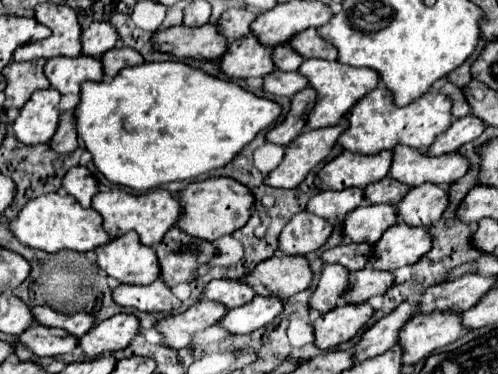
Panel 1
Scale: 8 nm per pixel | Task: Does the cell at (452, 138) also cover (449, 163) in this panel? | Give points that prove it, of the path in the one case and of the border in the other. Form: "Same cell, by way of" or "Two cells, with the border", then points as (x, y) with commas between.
Two cells, with the border (423, 151), (423, 153), (426, 156), (437, 157), (443, 156), (444, 154), (449, 154), (450, 152), (458, 151)

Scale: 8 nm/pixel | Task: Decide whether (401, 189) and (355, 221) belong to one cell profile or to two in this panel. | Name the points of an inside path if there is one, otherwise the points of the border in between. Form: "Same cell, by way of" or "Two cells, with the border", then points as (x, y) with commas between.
Two cells, with the border (366, 202), (375, 205), (391, 204), (392, 206), (396, 207)

